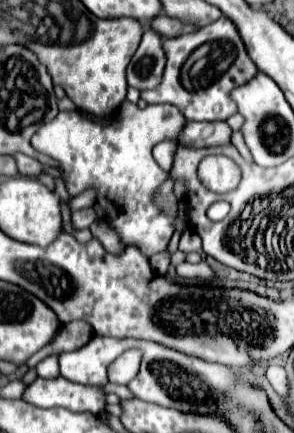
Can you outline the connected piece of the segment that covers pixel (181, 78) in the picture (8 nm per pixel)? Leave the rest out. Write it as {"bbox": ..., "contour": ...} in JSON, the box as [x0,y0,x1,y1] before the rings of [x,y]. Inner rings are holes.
{"bbox":[142,17,258,121],"contour":[[[228,17],[186,35],[178,35],[164,41],[168,57],[162,83],[152,91],[142,91],[146,103],[170,103],[176,105],[188,121],[226,121],[238,107],[232,101],[232,89],[248,83],[258,73],[258,67],[248,57],[236,25]]]}

